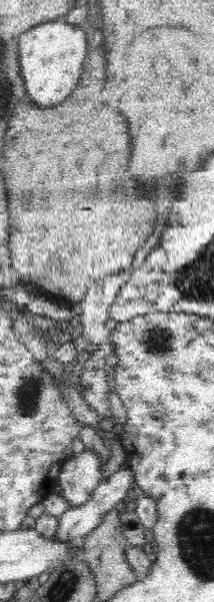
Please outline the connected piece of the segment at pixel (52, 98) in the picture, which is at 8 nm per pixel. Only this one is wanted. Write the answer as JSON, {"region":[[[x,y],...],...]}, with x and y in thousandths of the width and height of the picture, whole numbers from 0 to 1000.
{"region":[[[285,32],[93,58],[93,125],[168,178],[262,178],[355,148],[397,111],[407,78],[393,48]]]}

